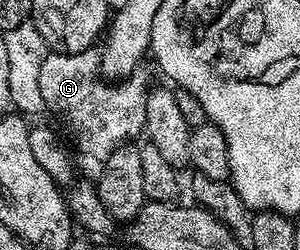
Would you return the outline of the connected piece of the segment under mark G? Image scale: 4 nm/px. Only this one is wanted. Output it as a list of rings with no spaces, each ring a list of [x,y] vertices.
[[[94,48],[86,49],[83,53],[48,52],[47,58],[41,63],[41,99],[48,110],[52,109],[61,120],[67,124],[71,137],[75,140],[74,148],[92,157],[96,163],[102,163],[115,149],[126,146],[130,137],[144,132],[145,103],[149,92],[149,84],[136,71],[130,77],[110,82],[104,79],[99,71],[99,53]]]

